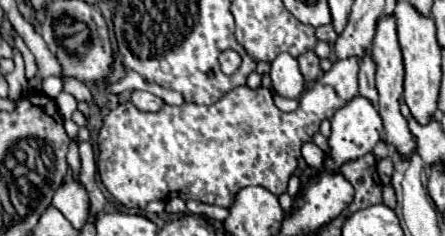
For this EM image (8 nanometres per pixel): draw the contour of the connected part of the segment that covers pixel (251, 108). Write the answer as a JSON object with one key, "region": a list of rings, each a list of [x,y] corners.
{"region":[[[358,56],[338,60],[320,80],[308,88],[308,92],[302,94],[298,108],[290,114],[280,112],[272,102],[272,92],[262,86],[256,90],[238,86],[212,106],[186,102],[182,106],[164,106],[164,110],[158,112],[140,112],[132,102],[124,102],[104,116],[104,124],[98,134],[100,180],[106,190],[128,208],[146,208],[148,202],[168,200],[170,196],[178,196],[182,200],[192,198],[204,204],[228,208],[232,206],[236,190],[252,184],[264,186],[266,190],[272,190],[272,194],[280,196],[286,192],[288,178],[298,166],[300,146],[312,140],[322,120],[330,120],[338,108],[346,106],[358,94],[358,66]]]}

